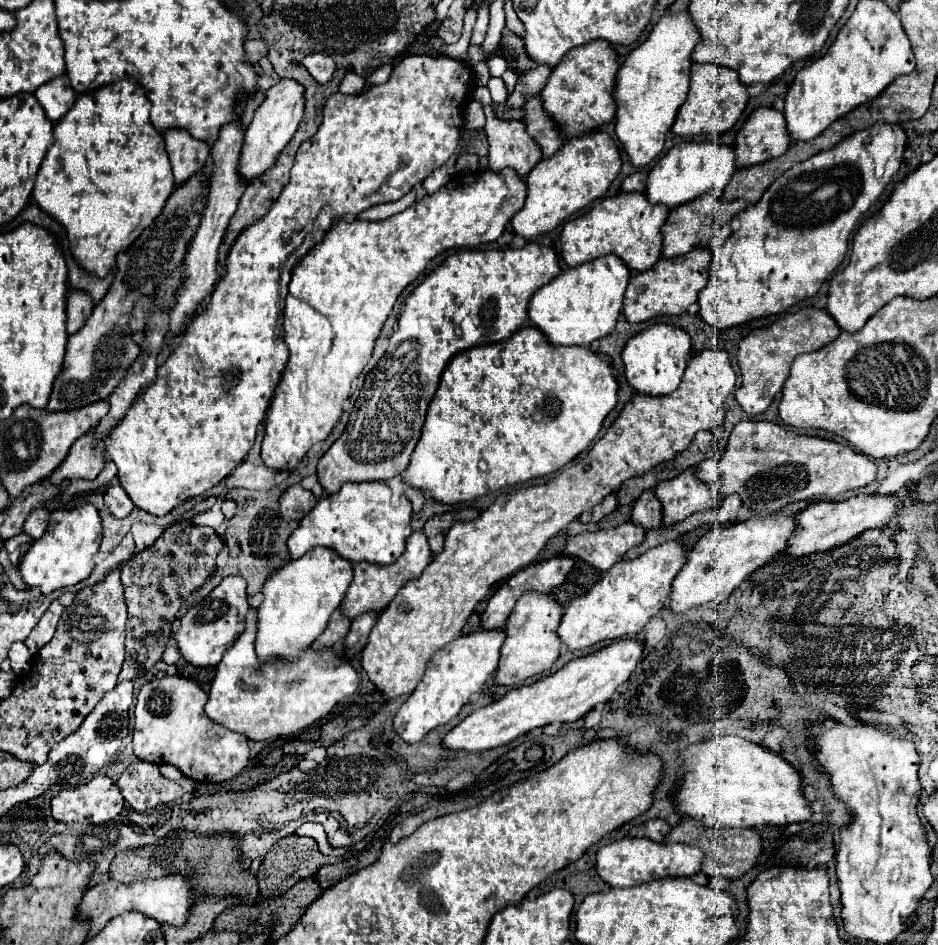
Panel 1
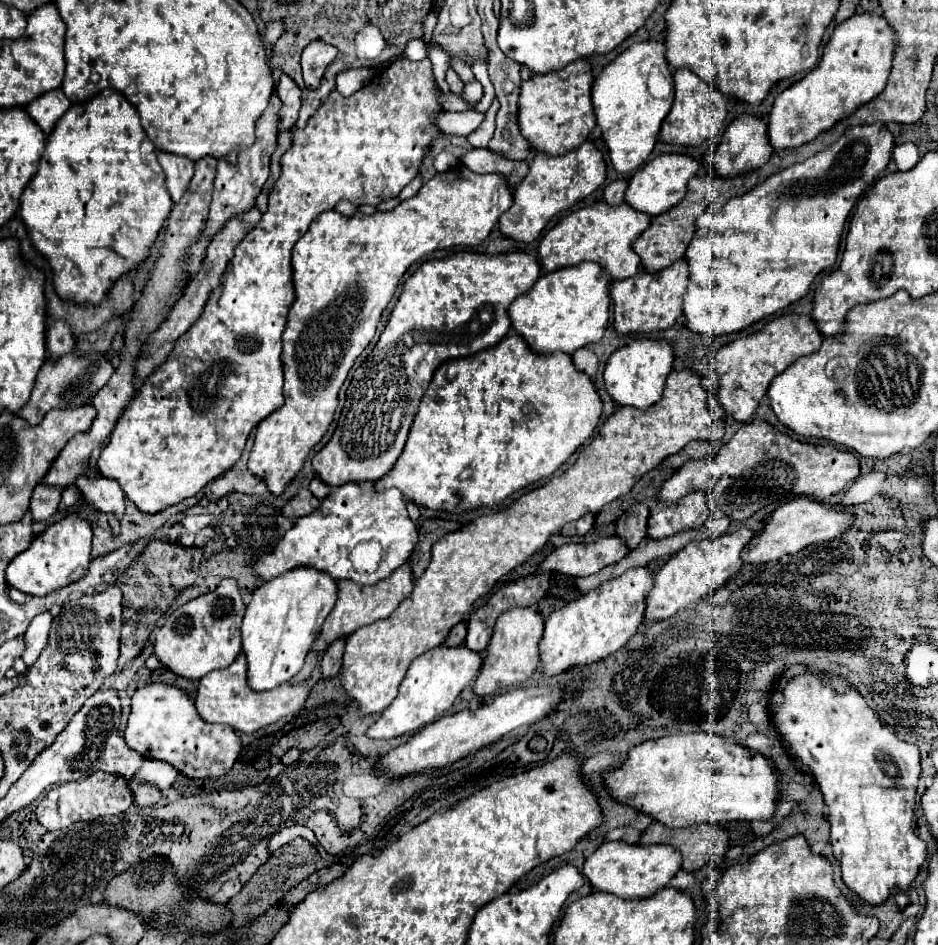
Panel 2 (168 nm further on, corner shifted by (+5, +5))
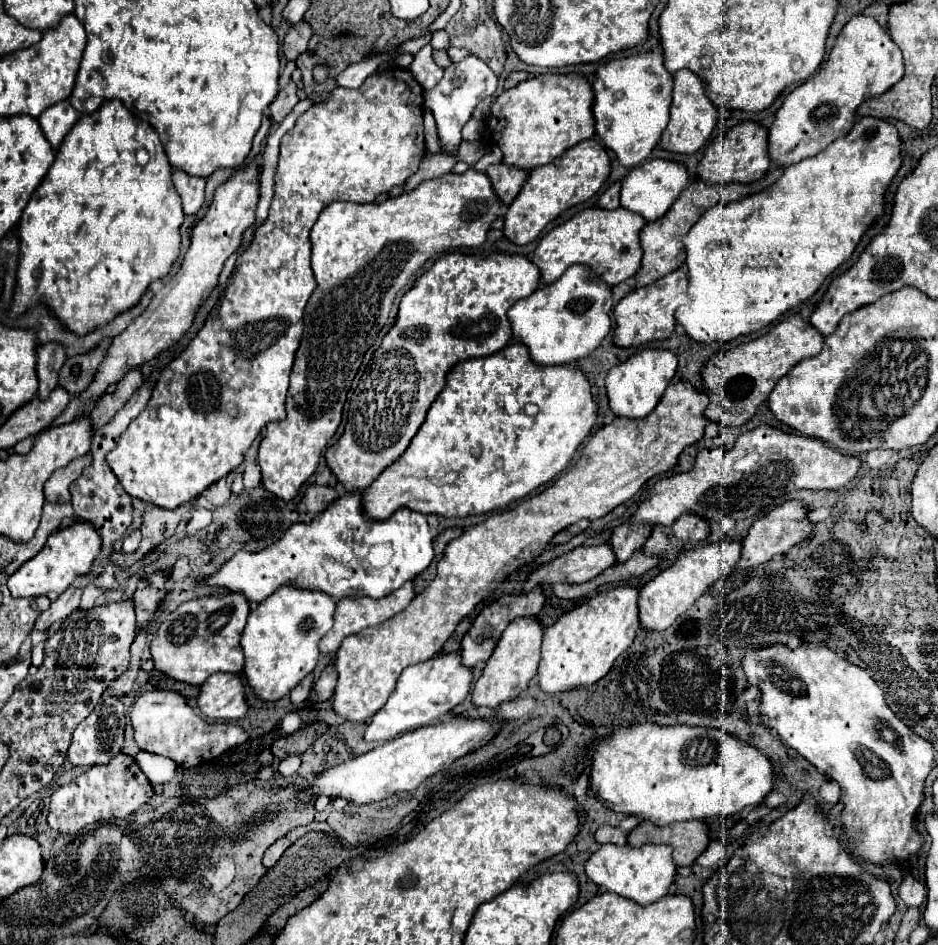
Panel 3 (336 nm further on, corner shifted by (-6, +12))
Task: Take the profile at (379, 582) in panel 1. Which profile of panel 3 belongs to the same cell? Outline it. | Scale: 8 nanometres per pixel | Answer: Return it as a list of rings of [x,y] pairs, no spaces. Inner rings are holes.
[[[409,580],[407,584],[403,584],[403,588],[397,588],[395,592],[391,592],[391,596],[385,596],[383,600],[371,600],[369,596],[361,596],[361,598],[355,598],[355,596],[347,596],[347,600],[339,600],[337,602],[337,610],[335,610],[335,624],[333,628],[321,638],[319,642],[319,650],[321,654],[335,654],[339,644],[343,642],[343,638],[347,638],[349,634],[357,634],[361,632],[363,628],[367,626],[377,626],[381,622],[385,622],[387,618],[395,616],[397,612],[401,612],[411,600],[415,598],[415,590],[413,590],[413,580]]]

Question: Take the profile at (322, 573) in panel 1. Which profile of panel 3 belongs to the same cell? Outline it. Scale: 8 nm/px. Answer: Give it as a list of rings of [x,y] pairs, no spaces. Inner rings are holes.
[[[279,588],[275,596],[257,604],[247,618],[247,626],[241,636],[241,648],[245,654],[245,678],[255,694],[263,700],[279,700],[291,692],[317,664],[319,640],[333,626],[333,612],[337,602],[325,592],[311,592],[307,588]]]

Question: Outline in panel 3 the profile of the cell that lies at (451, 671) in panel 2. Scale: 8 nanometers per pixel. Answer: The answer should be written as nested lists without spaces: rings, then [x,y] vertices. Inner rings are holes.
[[[457,652],[439,654],[427,662],[407,666],[397,680],[395,692],[389,696],[387,704],[373,716],[371,724],[367,726],[365,740],[387,742],[403,732],[435,724],[439,716],[447,714],[449,710],[453,710],[457,704],[461,704],[467,698],[471,680],[473,680],[473,670],[463,666]]]

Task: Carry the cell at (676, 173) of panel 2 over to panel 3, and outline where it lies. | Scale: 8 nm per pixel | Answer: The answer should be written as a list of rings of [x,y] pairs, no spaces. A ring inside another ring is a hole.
[[[649,160],[643,162],[641,166],[635,166],[621,184],[621,206],[641,214],[647,222],[653,222],[661,218],[673,204],[675,200],[683,194],[685,186],[689,180],[689,170],[685,164],[675,162],[675,160]]]

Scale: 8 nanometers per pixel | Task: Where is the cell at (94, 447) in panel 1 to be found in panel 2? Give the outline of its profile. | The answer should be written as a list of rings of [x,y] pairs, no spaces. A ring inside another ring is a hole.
[[[100,477],[88,483],[88,479],[80,479],[80,487],[84,487],[84,495],[88,495],[90,503],[94,503],[100,511],[112,513],[118,521],[122,521],[126,503],[124,503],[124,491],[116,481]]]

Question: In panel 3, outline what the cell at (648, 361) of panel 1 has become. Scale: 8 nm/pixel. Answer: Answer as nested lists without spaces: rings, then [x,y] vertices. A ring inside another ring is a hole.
[[[647,348],[625,362],[617,364],[611,368],[611,372],[605,378],[607,386],[607,396],[609,396],[609,406],[617,416],[627,416],[627,418],[645,418],[661,400],[665,388],[673,380],[677,372],[677,356],[671,350],[663,348]]]

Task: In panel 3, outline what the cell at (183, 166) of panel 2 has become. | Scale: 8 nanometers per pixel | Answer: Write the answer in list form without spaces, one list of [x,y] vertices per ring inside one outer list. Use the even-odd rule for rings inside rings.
[[[173,170],[173,184],[183,200],[185,214],[197,214],[203,206],[203,190],[205,180],[199,180],[195,176],[187,176],[187,172],[175,172]]]

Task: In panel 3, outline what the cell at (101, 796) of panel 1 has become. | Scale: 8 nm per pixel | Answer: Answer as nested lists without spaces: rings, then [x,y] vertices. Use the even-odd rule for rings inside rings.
[[[117,754],[115,760],[103,766],[93,766],[71,784],[59,786],[49,804],[49,826],[61,834],[75,834],[87,824],[107,820],[107,818],[125,818],[133,814],[141,804],[153,796],[153,788],[143,776],[141,768],[135,764],[135,758],[127,754]]]

